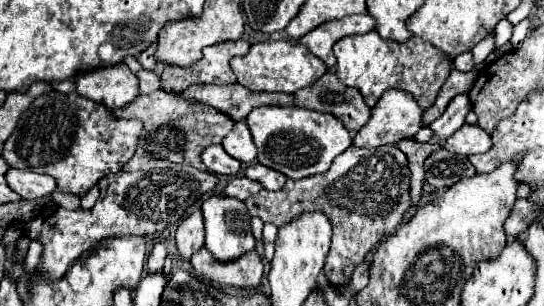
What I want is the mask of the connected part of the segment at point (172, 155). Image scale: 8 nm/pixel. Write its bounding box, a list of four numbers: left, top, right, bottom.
[114,89,234,171]

